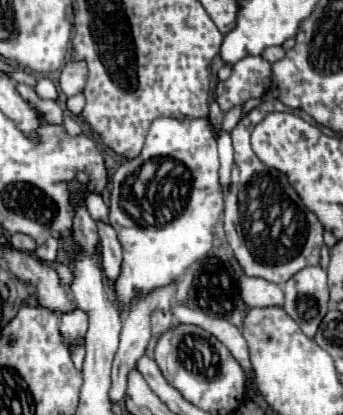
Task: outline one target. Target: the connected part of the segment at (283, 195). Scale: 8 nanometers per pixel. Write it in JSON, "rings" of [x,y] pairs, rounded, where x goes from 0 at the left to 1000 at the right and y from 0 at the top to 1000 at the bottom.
{"rings":[[[787,239],[758,258],[723,267],[700,296],[676,311],[682,345],[682,398],[676,398],[676,436],[659,465],[659,504],[653,504],[653,557],[665,586],[682,605],[688,629],[729,667],[764,667],[805,687],[828,687],[851,663],[898,639],[933,634],[933,595],[945,547],[921,528],[898,499],[886,499],[880,480],[845,451],[828,417],[776,402],[729,349],[735,311],[799,267],[851,267],[822,253],[810,239]]]}

